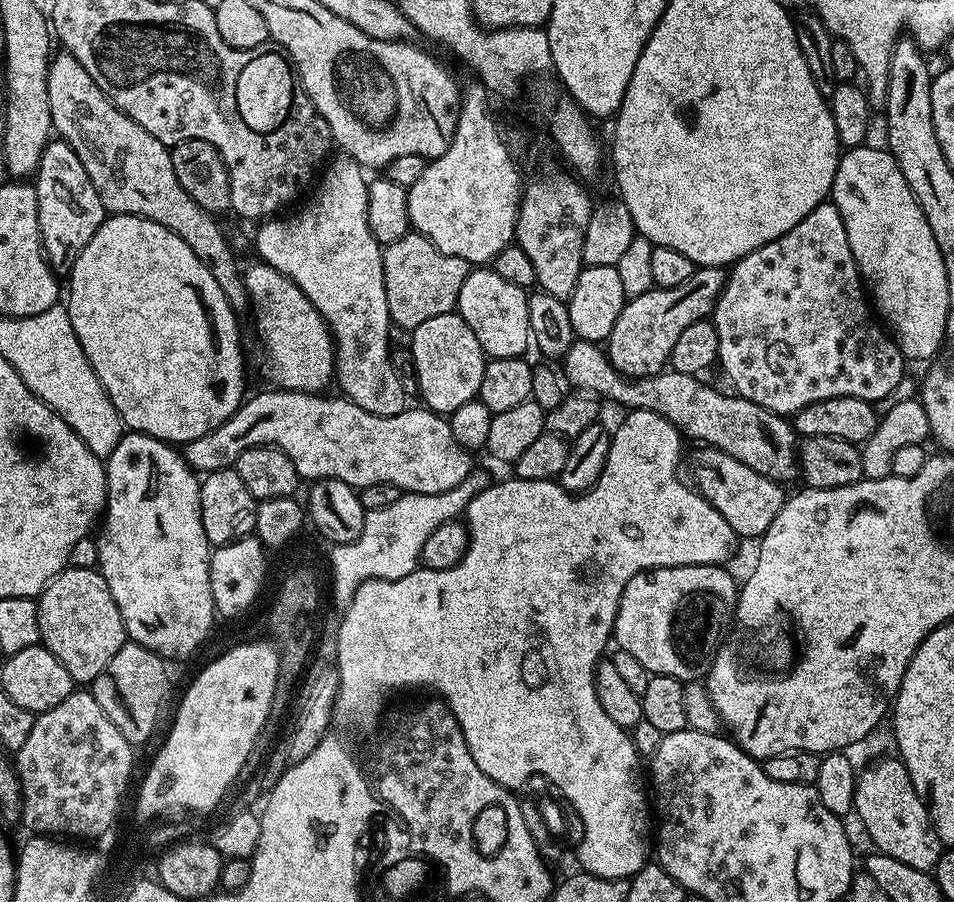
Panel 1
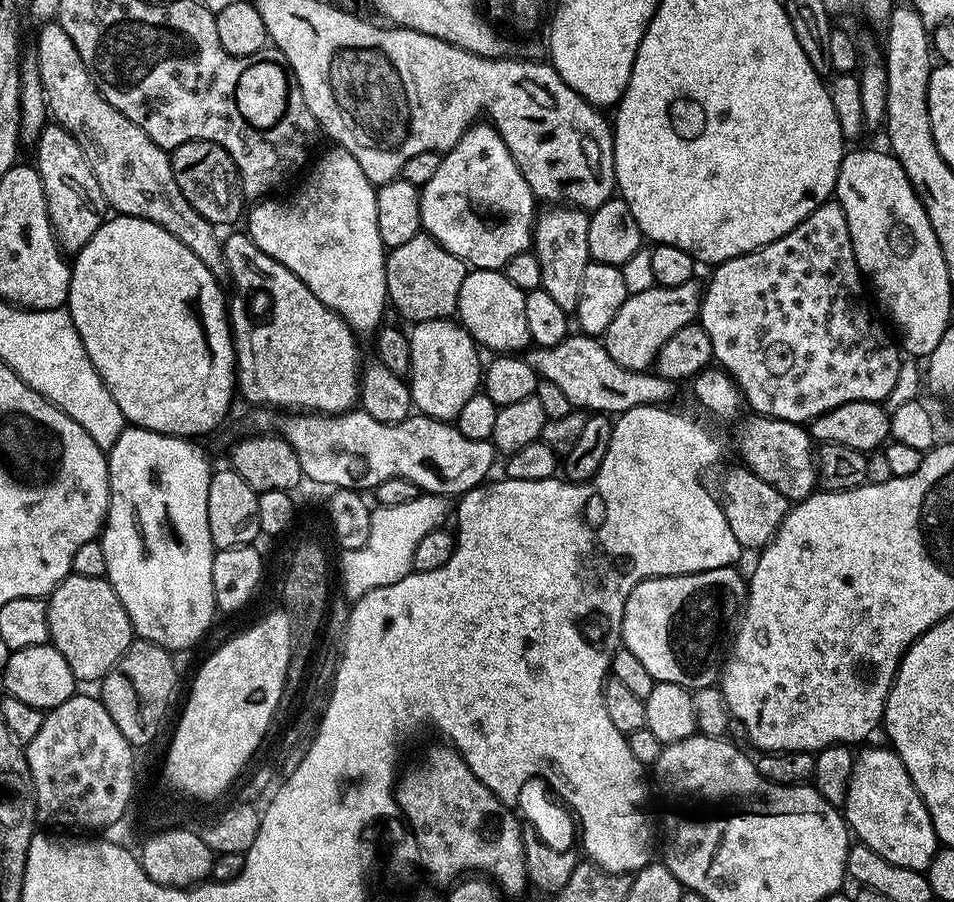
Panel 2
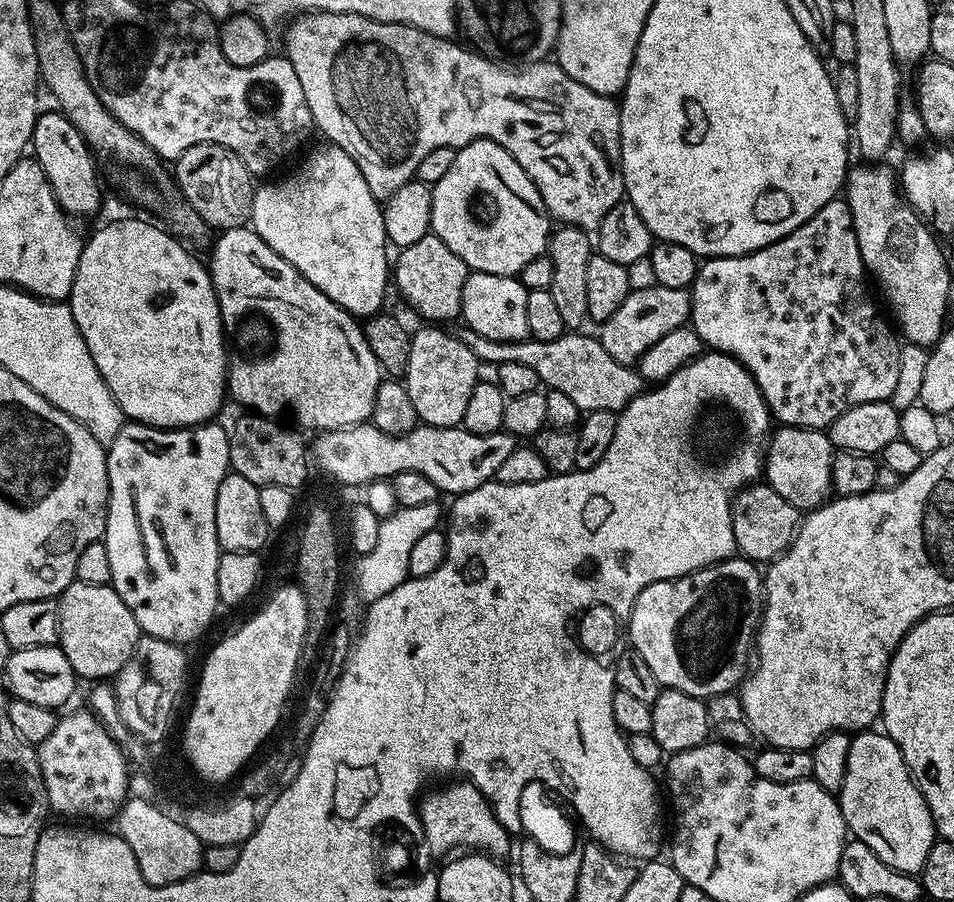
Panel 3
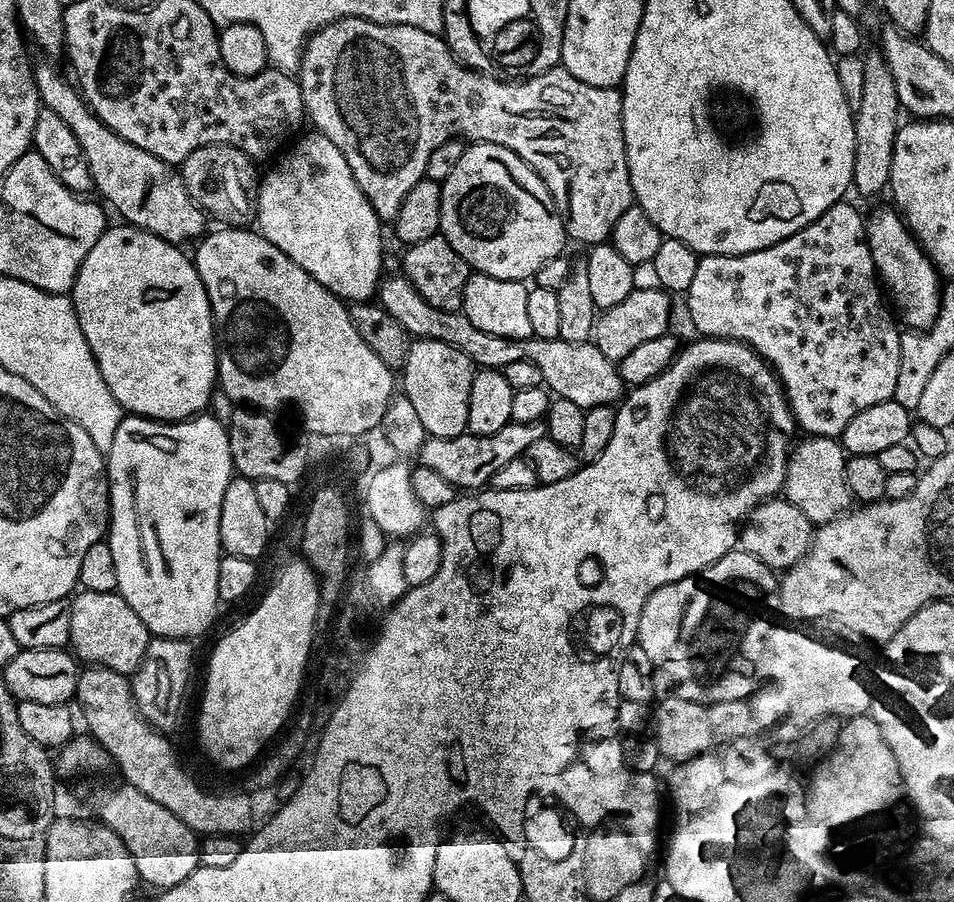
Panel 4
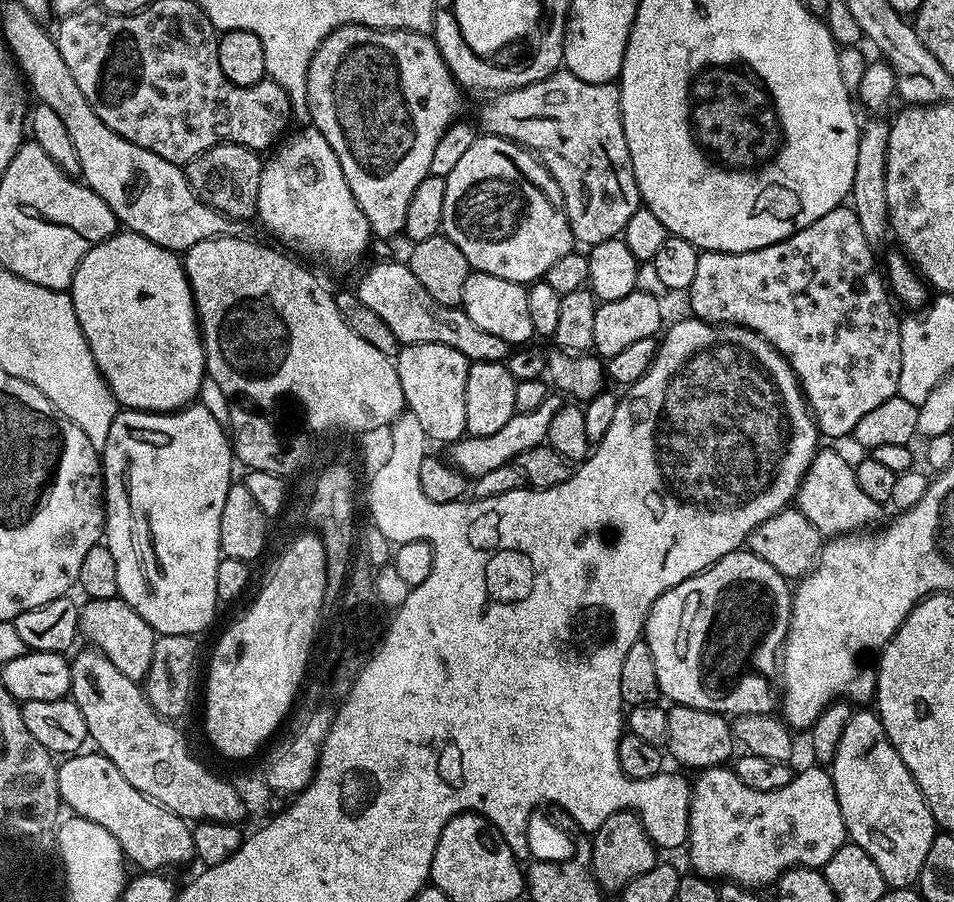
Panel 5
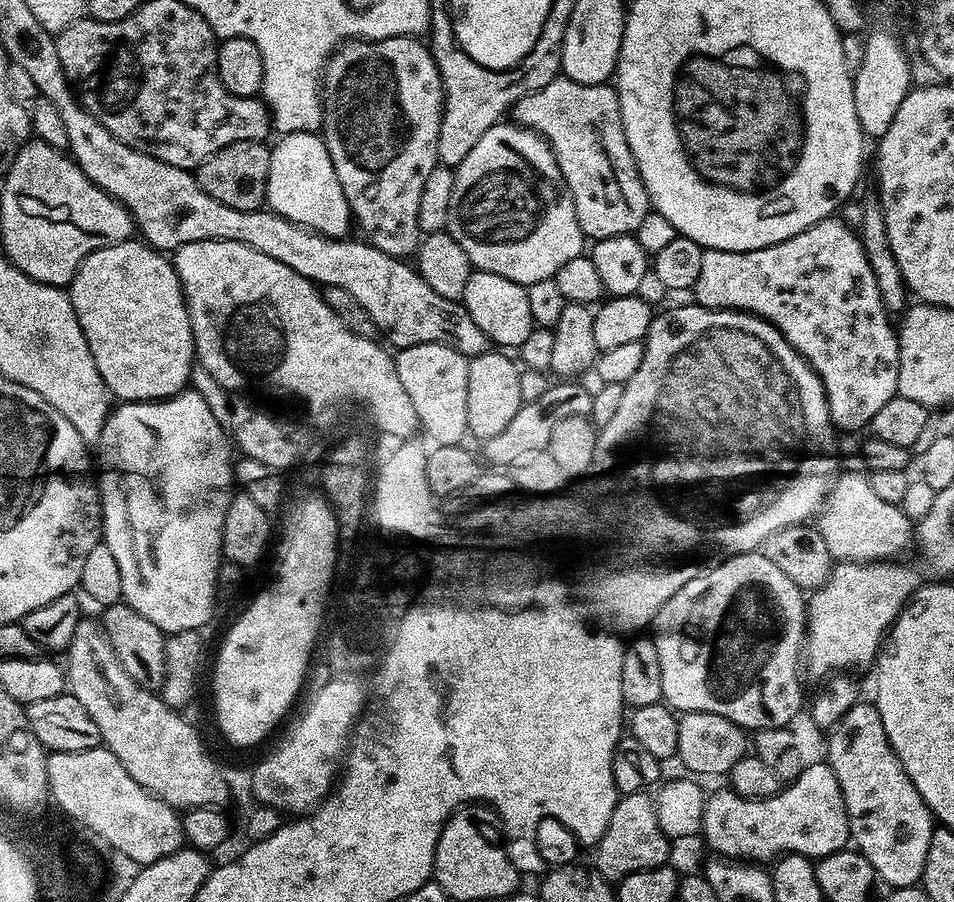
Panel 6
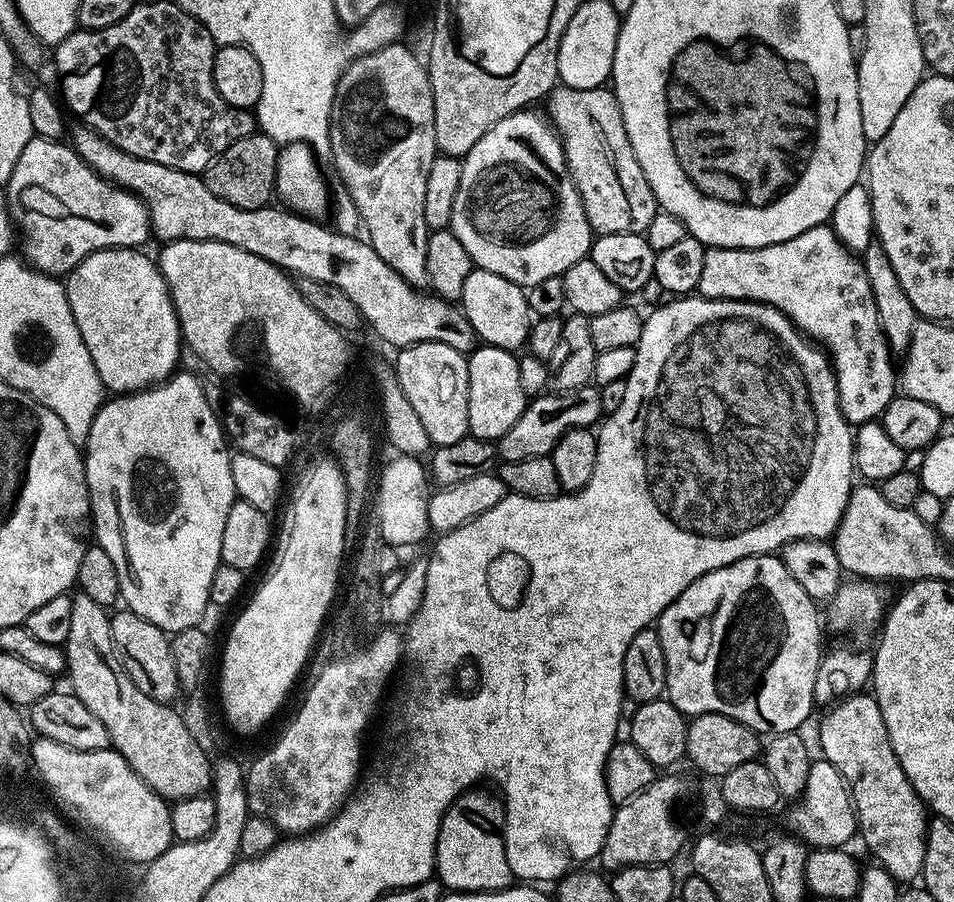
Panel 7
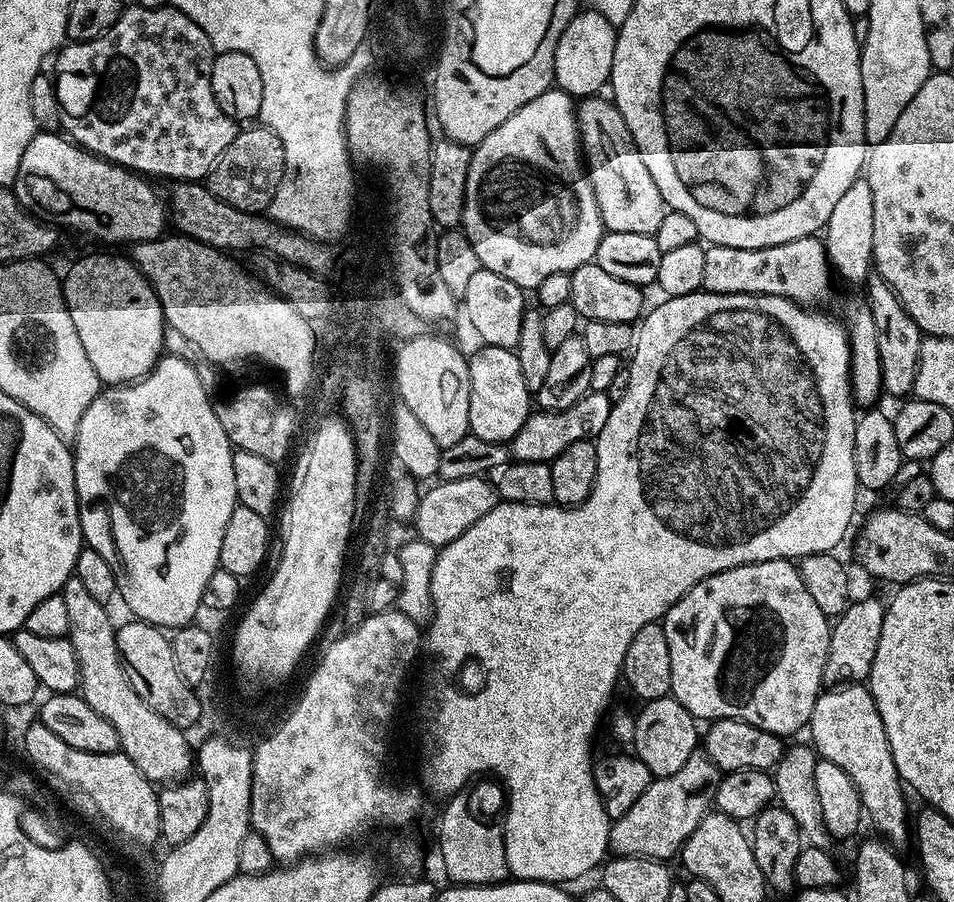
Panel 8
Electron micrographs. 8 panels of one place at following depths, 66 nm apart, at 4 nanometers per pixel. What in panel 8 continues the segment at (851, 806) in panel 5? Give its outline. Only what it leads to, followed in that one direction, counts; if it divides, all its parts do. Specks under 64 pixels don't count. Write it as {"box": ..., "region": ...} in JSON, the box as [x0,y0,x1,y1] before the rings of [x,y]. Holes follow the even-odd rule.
{"box":[808,685,910,846],"region":[[[841,685],[823,691],[814,704],[809,720],[808,734],[817,757],[834,762],[846,770],[850,782],[860,795],[861,809],[872,819],[879,835],[893,846],[909,843],[910,812],[904,797],[905,785],[894,766],[894,754],[890,754],[890,742],[886,738],[884,717],[878,714],[871,689],[865,685]]]}

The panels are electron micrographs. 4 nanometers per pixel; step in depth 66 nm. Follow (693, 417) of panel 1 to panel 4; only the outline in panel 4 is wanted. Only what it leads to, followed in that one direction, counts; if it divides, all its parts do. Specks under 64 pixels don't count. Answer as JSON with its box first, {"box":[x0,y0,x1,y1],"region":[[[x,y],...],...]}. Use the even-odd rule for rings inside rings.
{"box":[378,274,854,526],"region":[[[403,274],[385,275],[381,279],[378,285],[378,303],[386,310],[386,314],[390,314],[390,318],[394,318],[394,322],[398,322],[408,331],[409,337],[446,342],[462,350],[462,354],[466,354],[466,358],[470,358],[477,369],[502,370],[510,366],[510,362],[534,362],[534,366],[542,370],[543,385],[553,397],[561,396],[586,410],[619,401],[625,391],[626,385],[620,377],[617,365],[610,358],[606,358],[606,354],[602,354],[602,350],[598,350],[594,342],[583,344],[533,335],[526,340],[515,340],[498,338],[498,334],[486,334],[486,330],[478,330],[478,326],[474,326],[474,322],[470,322],[470,318],[466,318],[463,311],[451,312],[430,306],[430,302],[426,302],[426,298],[422,298],[422,294],[414,290],[408,277]],[[808,436],[802,440],[793,447],[788,457],[782,496],[802,510],[814,526],[828,524],[844,515],[854,504],[853,494],[846,486],[844,445],[830,436]]]}

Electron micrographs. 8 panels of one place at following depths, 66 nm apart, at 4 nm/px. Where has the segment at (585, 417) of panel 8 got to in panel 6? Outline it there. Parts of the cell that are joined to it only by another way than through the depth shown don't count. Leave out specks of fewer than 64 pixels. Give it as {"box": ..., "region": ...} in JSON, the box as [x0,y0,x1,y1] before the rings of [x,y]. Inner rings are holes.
{"box":[482,380,593,470],"region":[[[562,380],[549,385],[546,393],[535,402],[523,403],[513,421],[507,424],[506,430],[494,434],[494,438],[483,441],[482,456],[485,461],[489,460],[491,467],[496,470],[507,470],[519,455],[527,451],[537,451],[547,448],[551,431],[558,422],[568,416],[588,416],[593,406],[593,393],[580,382],[574,380]]]}

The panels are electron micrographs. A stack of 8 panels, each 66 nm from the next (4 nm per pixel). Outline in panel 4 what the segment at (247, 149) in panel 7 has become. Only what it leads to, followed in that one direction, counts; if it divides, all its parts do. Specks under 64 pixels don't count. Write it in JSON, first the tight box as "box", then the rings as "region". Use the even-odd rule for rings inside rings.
{"box":[178,144,258,226],"region":[[[207,144],[194,150],[178,171],[190,198],[209,217],[224,226],[248,226],[256,219],[258,171],[253,157],[229,144]]]}

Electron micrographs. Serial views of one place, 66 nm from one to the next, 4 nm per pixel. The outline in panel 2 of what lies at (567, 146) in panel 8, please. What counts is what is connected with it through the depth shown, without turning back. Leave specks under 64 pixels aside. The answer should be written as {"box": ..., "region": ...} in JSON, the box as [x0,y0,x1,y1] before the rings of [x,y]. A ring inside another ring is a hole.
{"box":[420,122,538,270],"region":[[[477,122],[467,128],[459,142],[441,155],[438,170],[434,170],[434,178],[430,178],[430,182],[420,188],[421,229],[473,269],[500,270],[515,255],[529,251],[532,248],[532,229],[538,215],[532,188],[523,170],[516,165],[517,157],[514,152],[512,157],[511,150],[495,131],[499,132],[488,122]]]}

